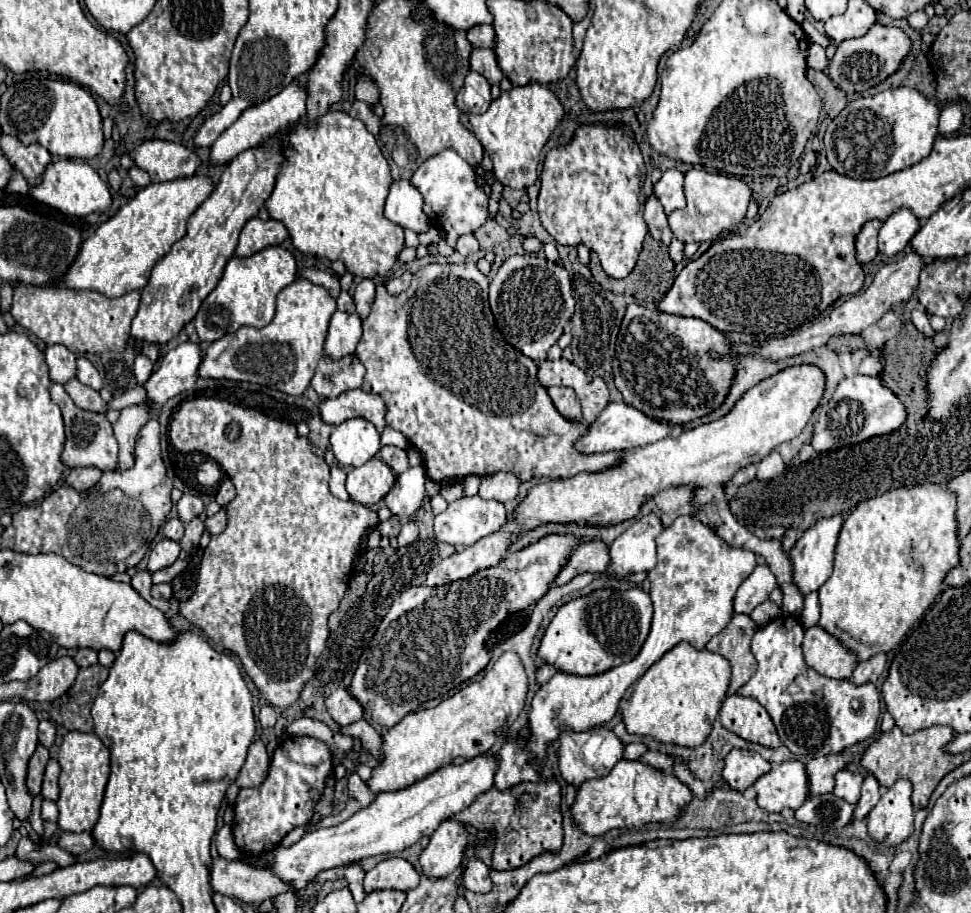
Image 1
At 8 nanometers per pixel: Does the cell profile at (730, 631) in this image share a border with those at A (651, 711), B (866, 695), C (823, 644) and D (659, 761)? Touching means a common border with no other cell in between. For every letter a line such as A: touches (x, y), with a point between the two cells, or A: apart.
A: touches (728, 663)
B: touches (755, 660)
C: apart
D: apart

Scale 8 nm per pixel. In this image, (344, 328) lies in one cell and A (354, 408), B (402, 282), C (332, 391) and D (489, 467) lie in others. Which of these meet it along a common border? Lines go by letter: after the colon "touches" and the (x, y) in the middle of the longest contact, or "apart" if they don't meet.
A: apart
B: apart
C: touches (339, 357)
D: touches (360, 336)

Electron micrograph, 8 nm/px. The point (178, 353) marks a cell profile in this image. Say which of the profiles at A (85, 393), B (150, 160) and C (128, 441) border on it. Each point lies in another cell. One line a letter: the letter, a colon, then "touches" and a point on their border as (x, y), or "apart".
A: apart
B: apart
C: touches (150, 407)

